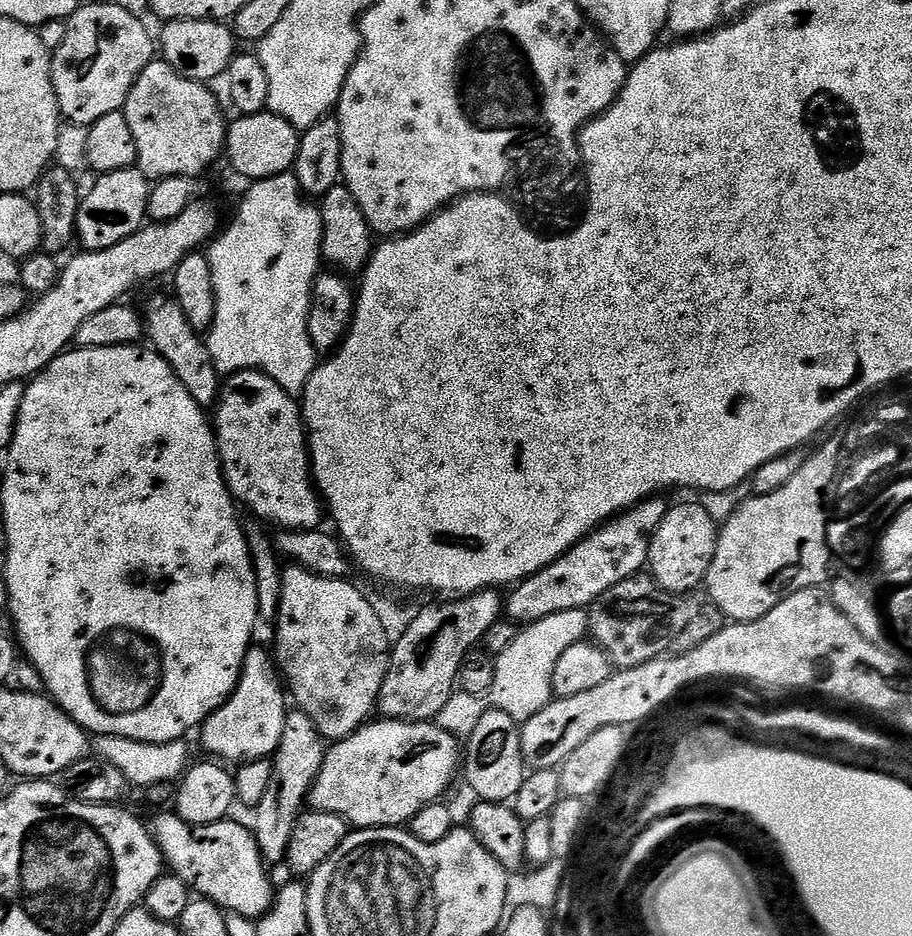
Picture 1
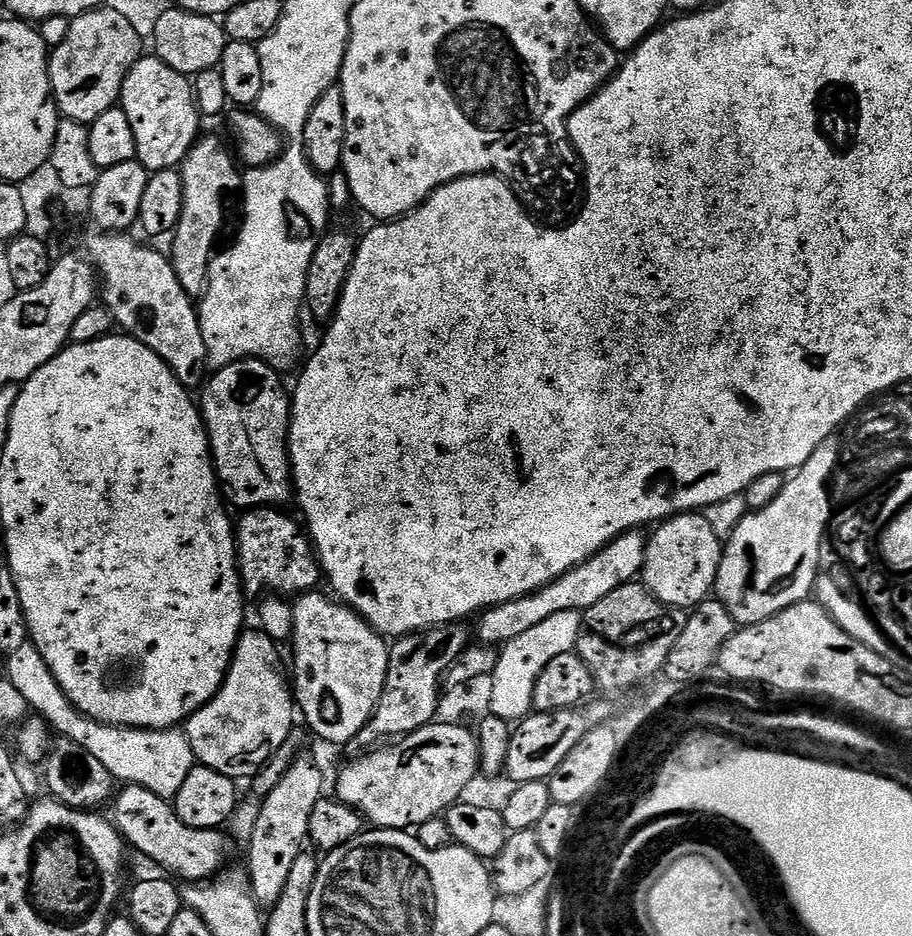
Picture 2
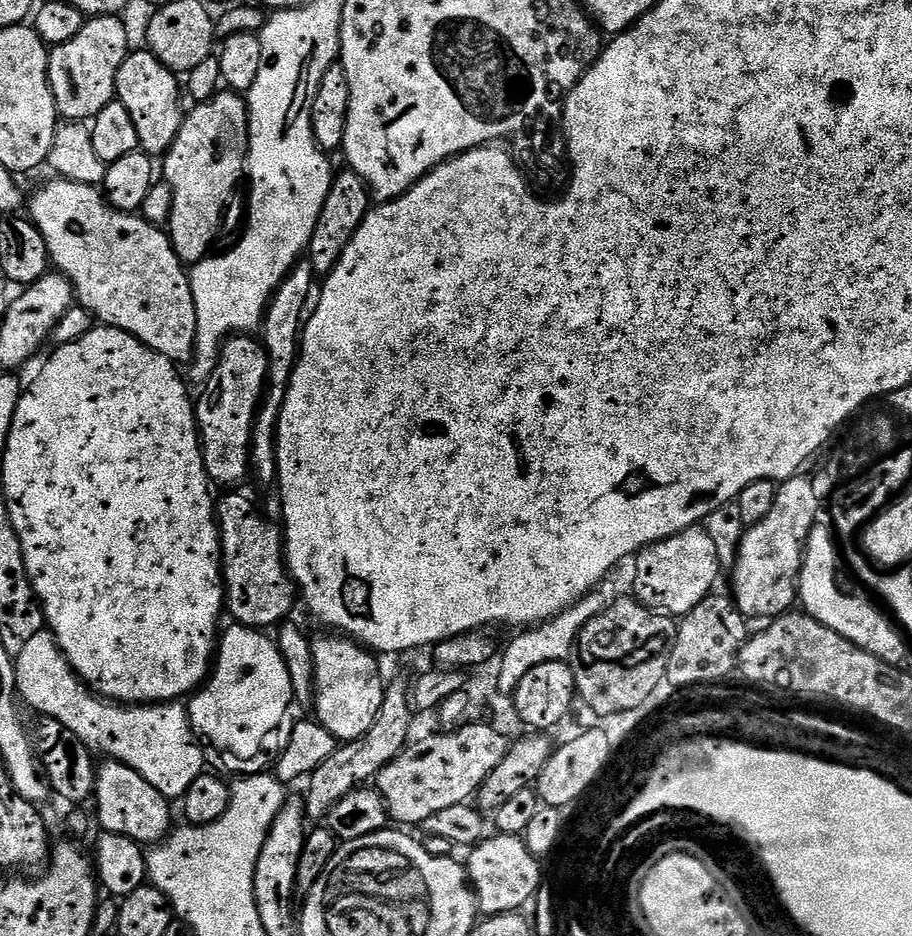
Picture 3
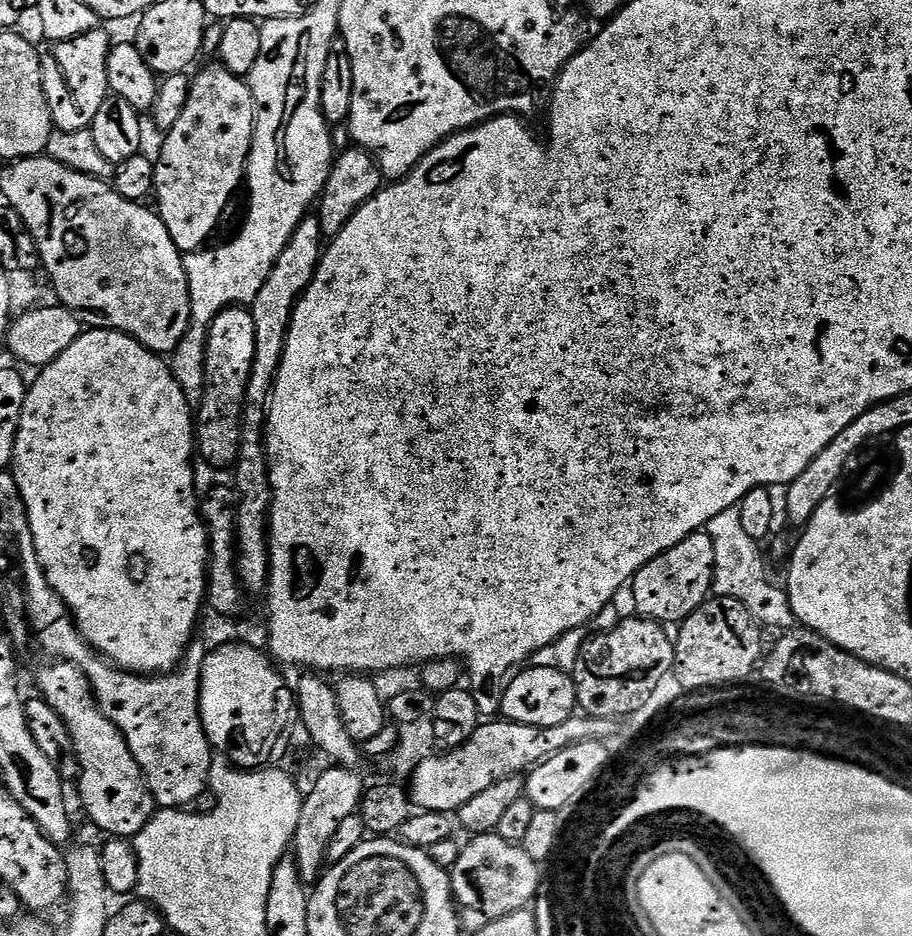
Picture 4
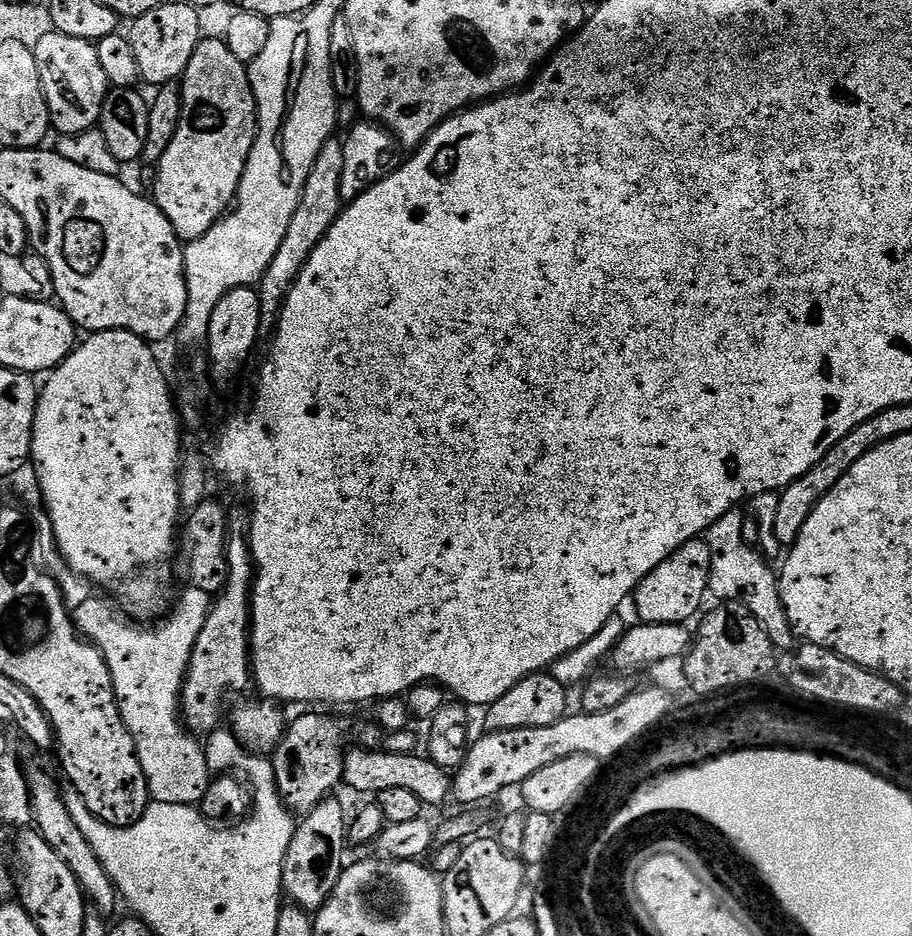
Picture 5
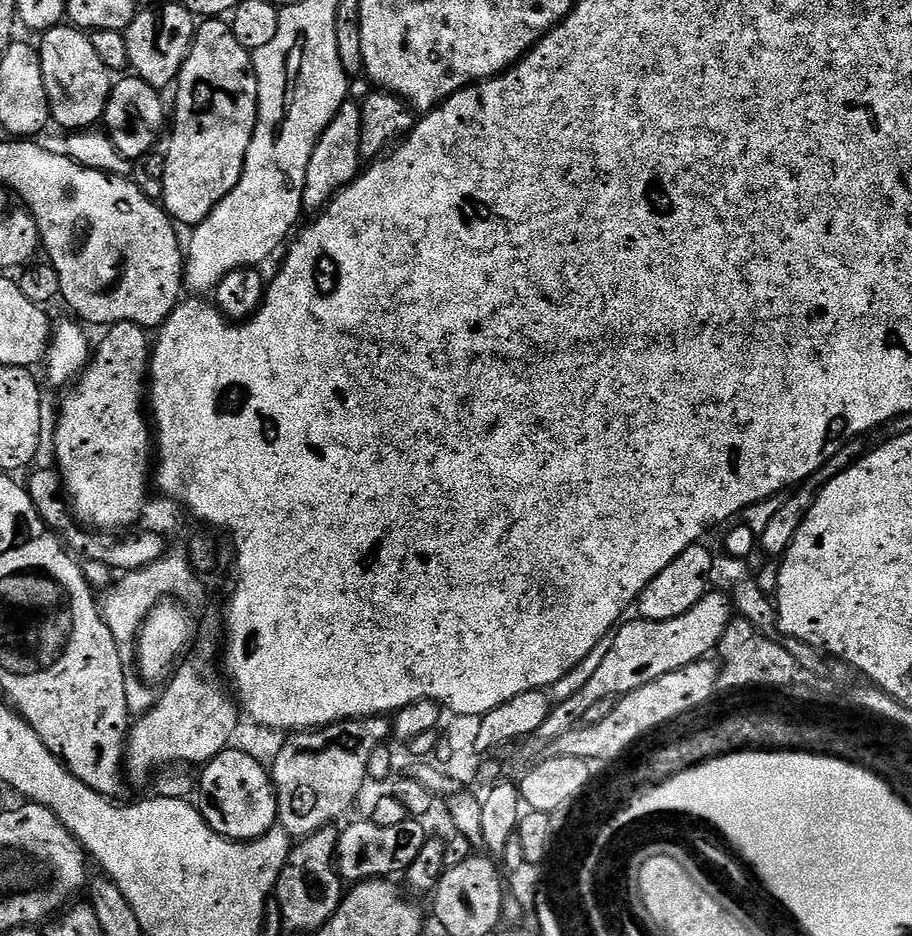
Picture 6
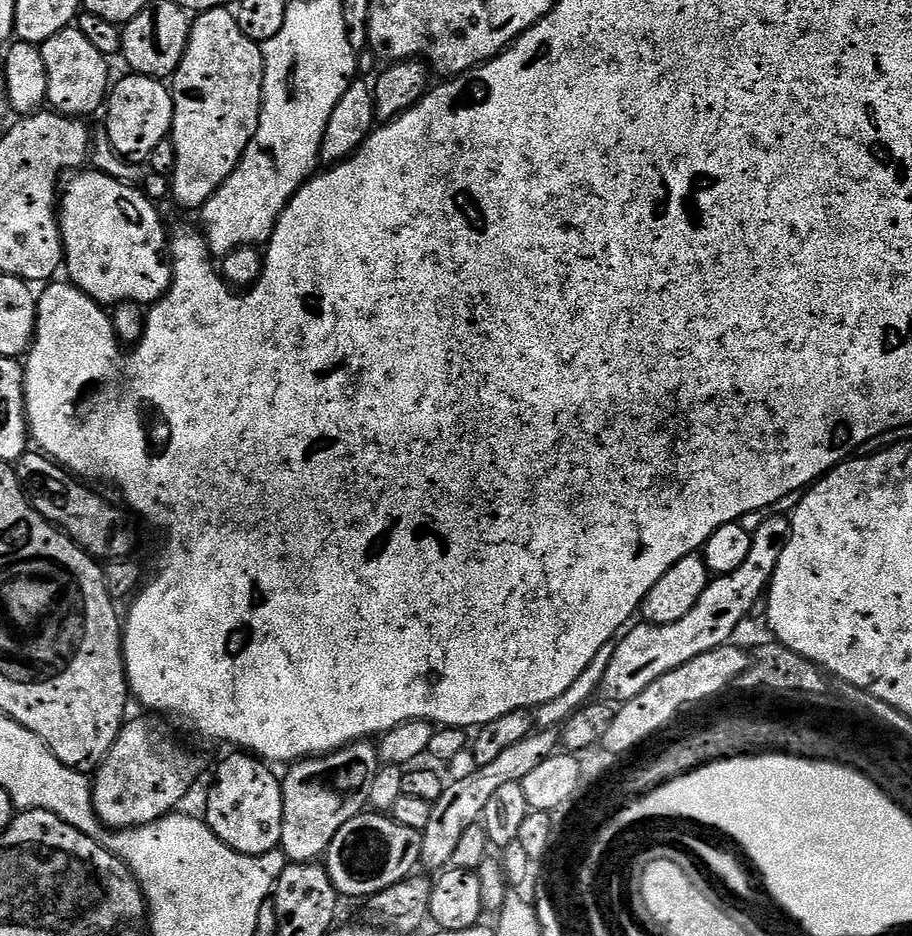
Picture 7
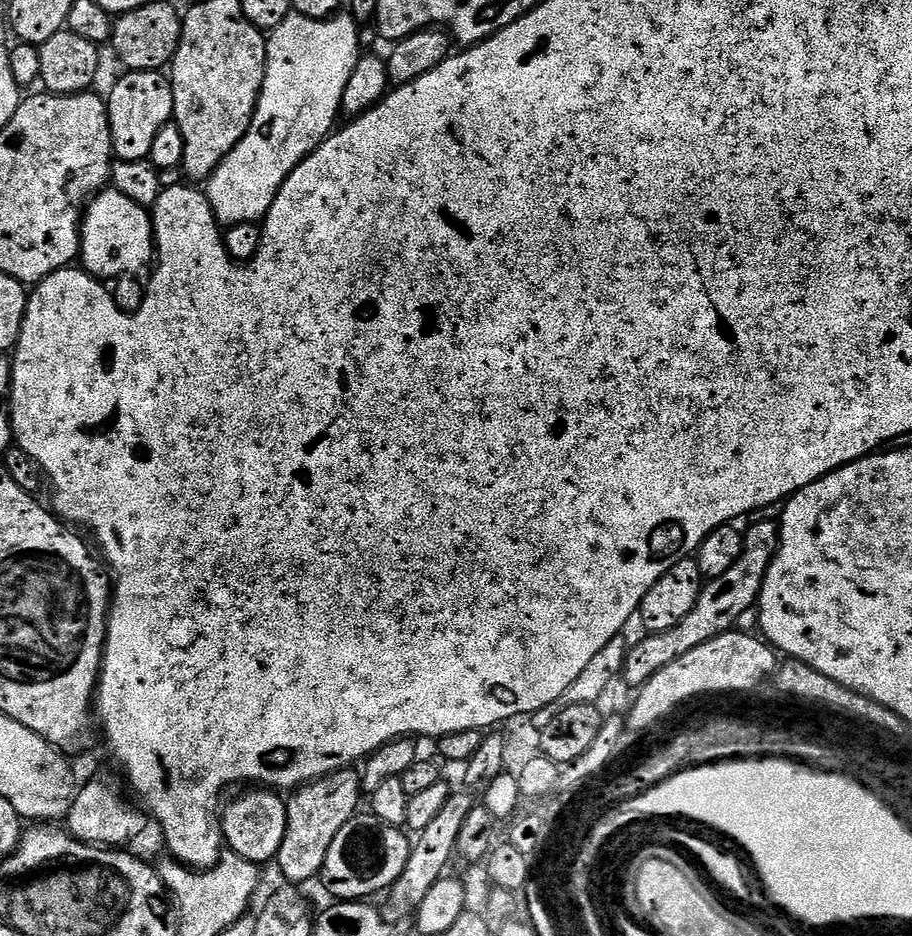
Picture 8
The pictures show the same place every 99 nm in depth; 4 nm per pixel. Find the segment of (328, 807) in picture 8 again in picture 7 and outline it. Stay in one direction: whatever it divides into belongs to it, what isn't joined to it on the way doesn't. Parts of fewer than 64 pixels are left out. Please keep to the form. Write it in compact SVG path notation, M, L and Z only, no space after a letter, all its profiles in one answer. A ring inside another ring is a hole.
M365 738L362 740L354 740L354 741L352 741L352 743L345 744L344 747L337 748L333 752L317 754L315 756L309 756L305 759L295 761L295 763L293 763L291 765L291 767L289 767L287 769L287 771L289 770L289 772L286 774L283 773L283 776L282 776L282 783L284 786L284 813L282 814L282 838L280 839L279 851L283 852L285 857L287 857L287 859L289 861L291 861L291 863L293 863L293 864L306 864L309 862L319 861L321 859L321 857L323 857L325 855L325 853L327 853L328 847L330 846L330 842L334 842L334 834L338 834L338 830L342 830L342 826L346 826L346 822L350 822L350 818L354 818L355 816L360 815L360 813L362 811L362 805L360 805L360 796L361 796L361 800L362 800L362 793L365 791L365 789L367 789L369 787L369 781L372 779L373 773L376 772L377 768L378 768L378 748L377 748L377 745L375 743L373 743L373 741L371 739L368 739L368 738Z

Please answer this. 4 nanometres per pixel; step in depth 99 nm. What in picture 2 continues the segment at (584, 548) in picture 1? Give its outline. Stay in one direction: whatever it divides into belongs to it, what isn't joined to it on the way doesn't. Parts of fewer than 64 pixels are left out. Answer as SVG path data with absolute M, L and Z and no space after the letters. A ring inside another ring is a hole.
M643 531L623 532L586 562L582 562L577 568L571 568L557 580L551 580L547 586L533 592L531 596L514 598L510 602L502 602L495 604L493 608L483 609L475 621L477 622L476 632L474 628L475 639L489 646L503 646L514 642L514 638L521 634L526 634L530 626L538 626L538 622L546 622L546 618L551 618L554 614L583 613L585 608L594 606L594 602L602 602L606 594L618 590L618 586L633 583L643 573L647 545L648 536Z

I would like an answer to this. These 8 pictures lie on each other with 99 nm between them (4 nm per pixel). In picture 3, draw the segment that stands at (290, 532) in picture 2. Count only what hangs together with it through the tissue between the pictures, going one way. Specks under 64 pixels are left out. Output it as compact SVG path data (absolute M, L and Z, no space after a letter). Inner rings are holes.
M232 490L229 496L220 496L218 500L218 523L220 526L220 554L222 557L222 567L224 569L224 599L226 601L227 615L232 615L232 620L237 625L244 625L250 628L257 628L261 630L272 630L277 627L281 622L287 621L293 614L292 607L298 604L298 589L288 574L288 566L284 558L284 534L279 523L271 524L264 516L259 516L258 513L252 512L252 504L244 496L239 496L239 491Z

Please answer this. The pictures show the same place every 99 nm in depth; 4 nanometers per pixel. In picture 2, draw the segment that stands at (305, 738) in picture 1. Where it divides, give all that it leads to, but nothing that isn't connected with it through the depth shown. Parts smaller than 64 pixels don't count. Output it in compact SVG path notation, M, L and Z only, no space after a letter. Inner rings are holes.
M301 754L290 766L290 770L282 774L282 782L278 782L278 786L274 786L274 790L263 797L258 822L254 822L254 834L246 844L248 883L252 897L261 909L272 909L278 898L282 898L282 889L286 887L294 858L298 858L298 854L306 848L310 813L324 795L323 770L307 754Z

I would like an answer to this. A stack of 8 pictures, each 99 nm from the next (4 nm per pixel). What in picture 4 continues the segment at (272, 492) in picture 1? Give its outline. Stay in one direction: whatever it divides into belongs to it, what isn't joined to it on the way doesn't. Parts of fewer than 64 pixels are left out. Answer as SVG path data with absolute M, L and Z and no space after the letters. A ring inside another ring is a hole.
M247 307L227 308L216 315L208 331L204 397L194 416L199 459L204 459L216 468L231 469L240 456L244 399L254 366L255 350L254 318Z

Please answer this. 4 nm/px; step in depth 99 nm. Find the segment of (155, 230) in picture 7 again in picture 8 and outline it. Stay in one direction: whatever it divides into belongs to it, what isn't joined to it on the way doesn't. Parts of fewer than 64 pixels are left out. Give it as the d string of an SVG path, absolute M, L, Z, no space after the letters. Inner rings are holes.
M115 190L98 193L87 205L79 254L85 272L104 282L115 282L121 276L140 274L148 263L148 267L153 263L155 256L156 233L152 230L152 218L145 205Z

